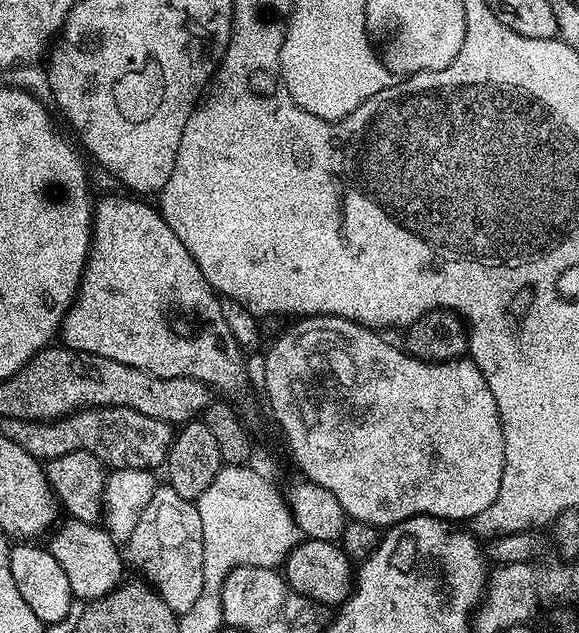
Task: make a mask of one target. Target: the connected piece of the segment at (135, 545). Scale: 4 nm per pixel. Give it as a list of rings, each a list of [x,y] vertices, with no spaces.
[[[168,487],[157,488],[143,515],[139,515],[127,548],[128,560],[129,557],[133,560],[134,567],[142,573],[140,576],[173,613],[184,615],[197,606],[203,591],[203,522],[194,502],[183,499],[183,495]]]

